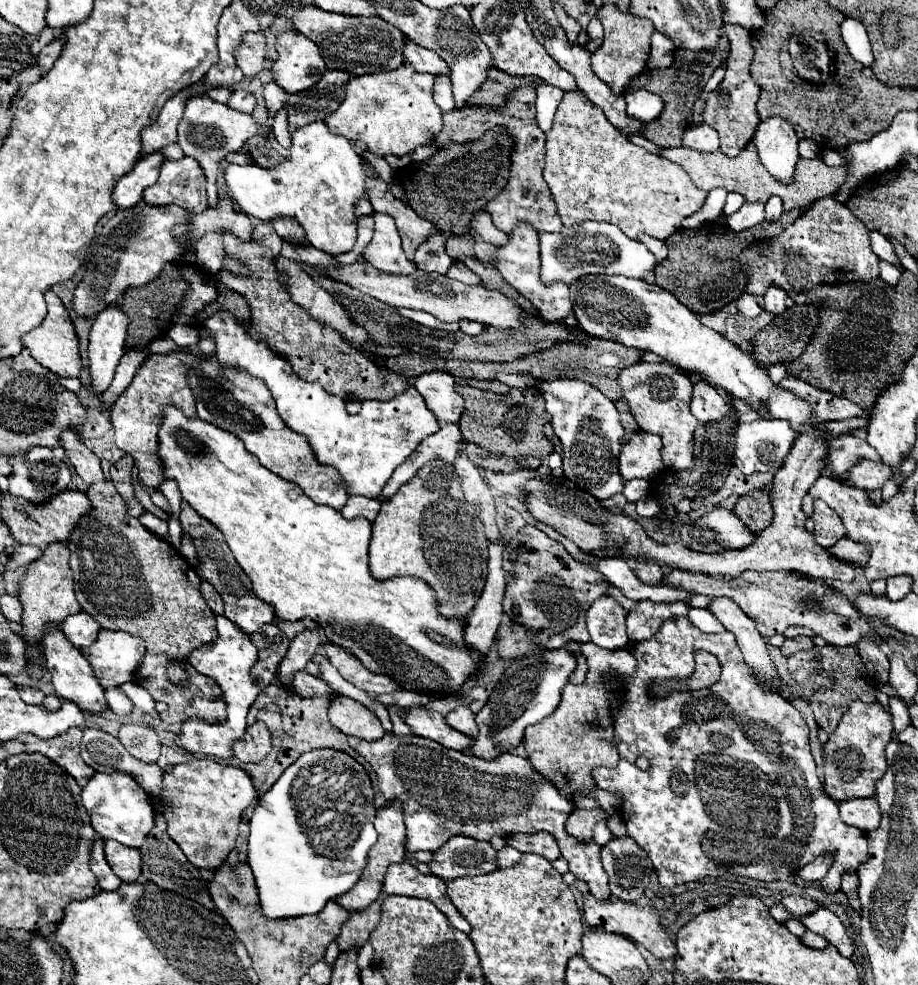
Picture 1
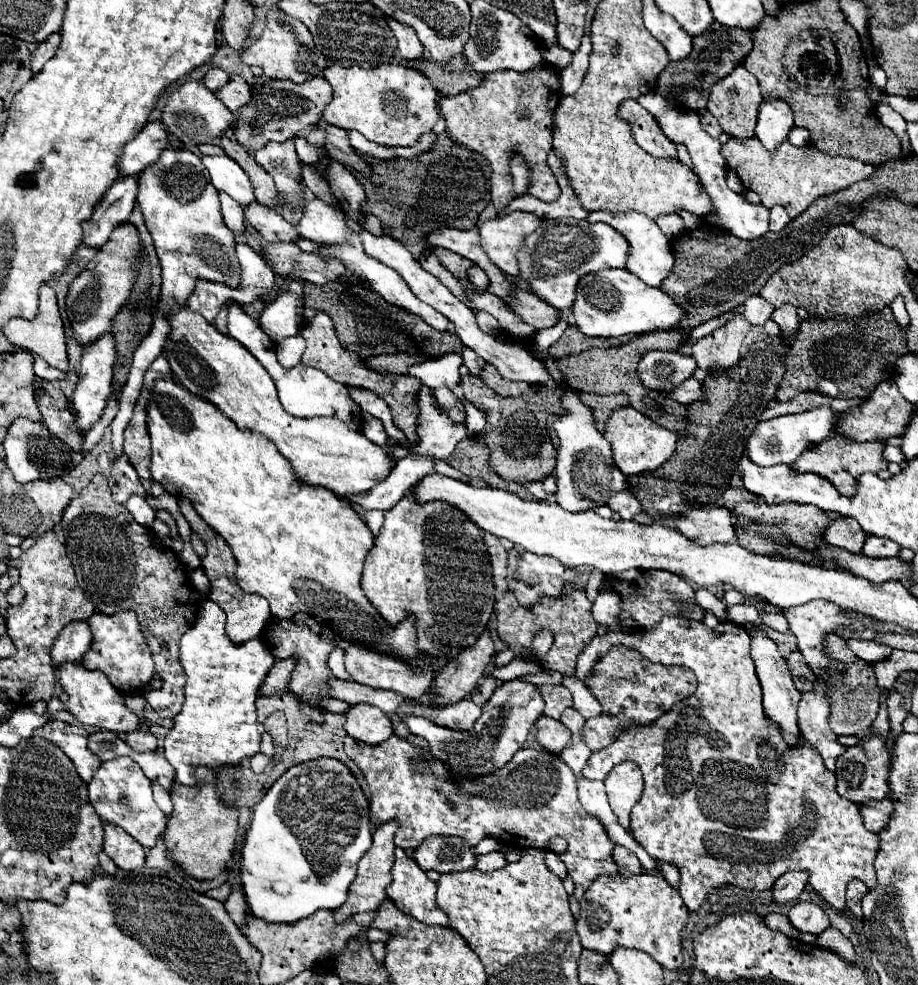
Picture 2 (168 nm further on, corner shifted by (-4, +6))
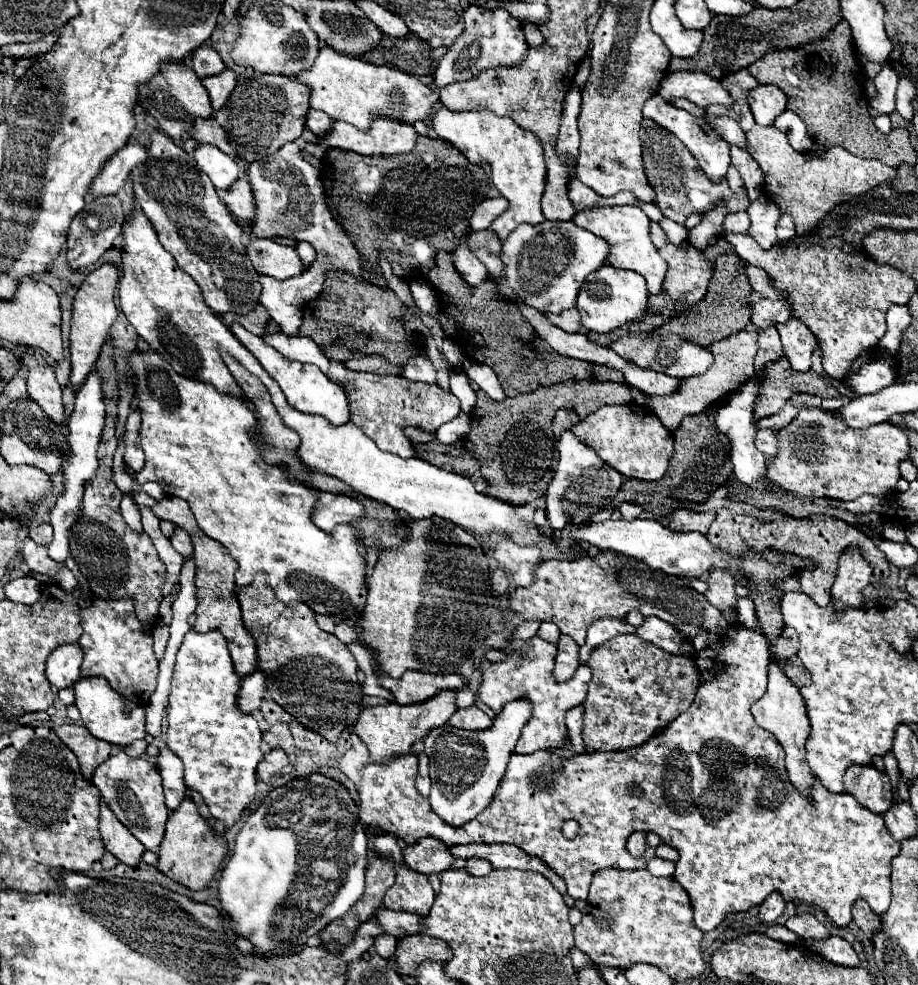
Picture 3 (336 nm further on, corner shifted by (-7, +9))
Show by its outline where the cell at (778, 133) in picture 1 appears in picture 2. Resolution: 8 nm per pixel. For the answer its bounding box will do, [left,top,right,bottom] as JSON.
[755,99,793,149]

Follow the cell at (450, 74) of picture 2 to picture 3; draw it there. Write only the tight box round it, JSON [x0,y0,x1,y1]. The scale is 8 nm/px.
[364,34,448,86]

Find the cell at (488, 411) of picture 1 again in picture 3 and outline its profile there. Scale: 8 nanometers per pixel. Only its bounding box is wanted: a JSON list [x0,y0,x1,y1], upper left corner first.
[468,380,632,506]

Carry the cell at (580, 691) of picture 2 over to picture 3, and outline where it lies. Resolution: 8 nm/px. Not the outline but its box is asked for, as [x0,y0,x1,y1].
[554,634,580,682]

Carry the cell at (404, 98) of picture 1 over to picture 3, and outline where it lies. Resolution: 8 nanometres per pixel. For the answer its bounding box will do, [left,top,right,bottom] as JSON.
[298,46,439,132]

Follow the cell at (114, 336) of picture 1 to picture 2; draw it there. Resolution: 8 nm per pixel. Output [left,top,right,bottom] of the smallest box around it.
[71,333,115,435]

